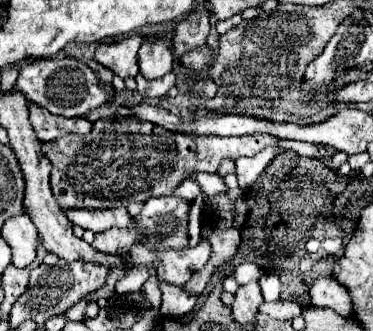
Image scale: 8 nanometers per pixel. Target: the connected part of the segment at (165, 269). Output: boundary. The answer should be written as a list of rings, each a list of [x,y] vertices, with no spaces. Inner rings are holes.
[[[200,241],[196,247],[180,251],[150,251],[142,243],[132,247],[134,263],[156,263],[158,281],[184,287],[194,271],[200,271],[208,262],[212,247],[208,241]]]

